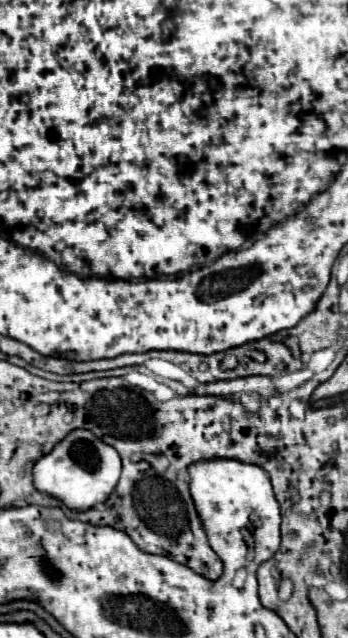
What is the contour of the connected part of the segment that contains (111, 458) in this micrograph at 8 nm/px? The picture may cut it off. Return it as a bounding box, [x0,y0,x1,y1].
[33,428,121,510]

